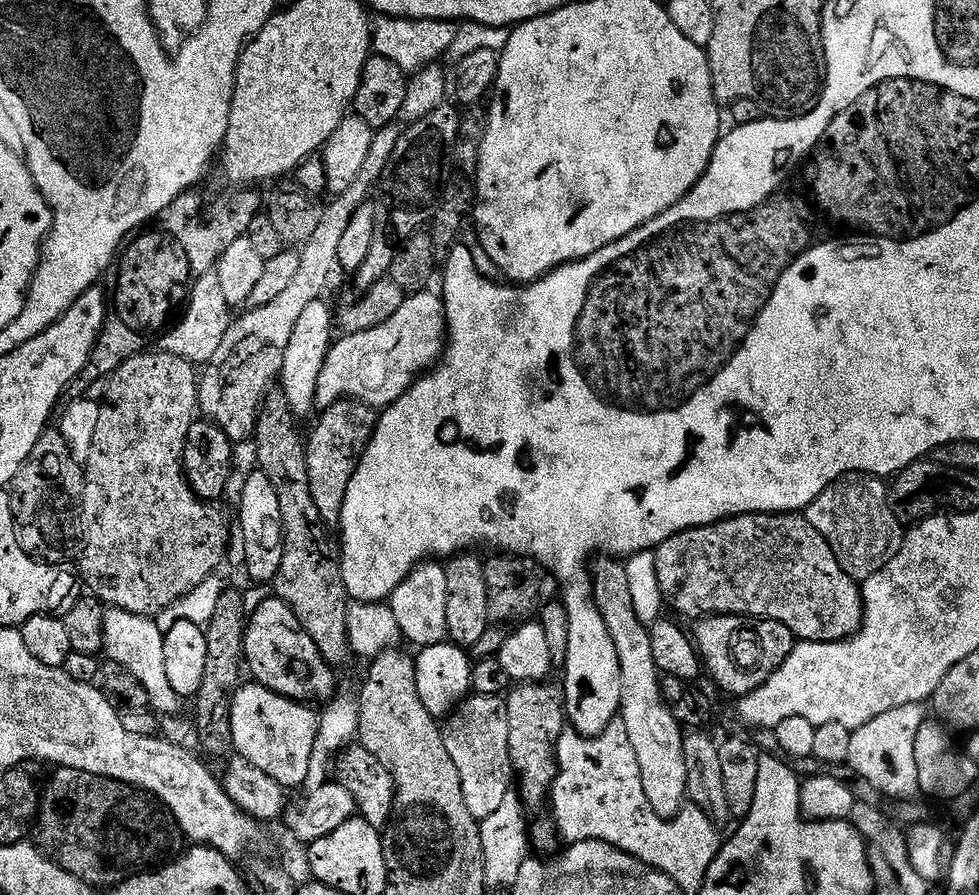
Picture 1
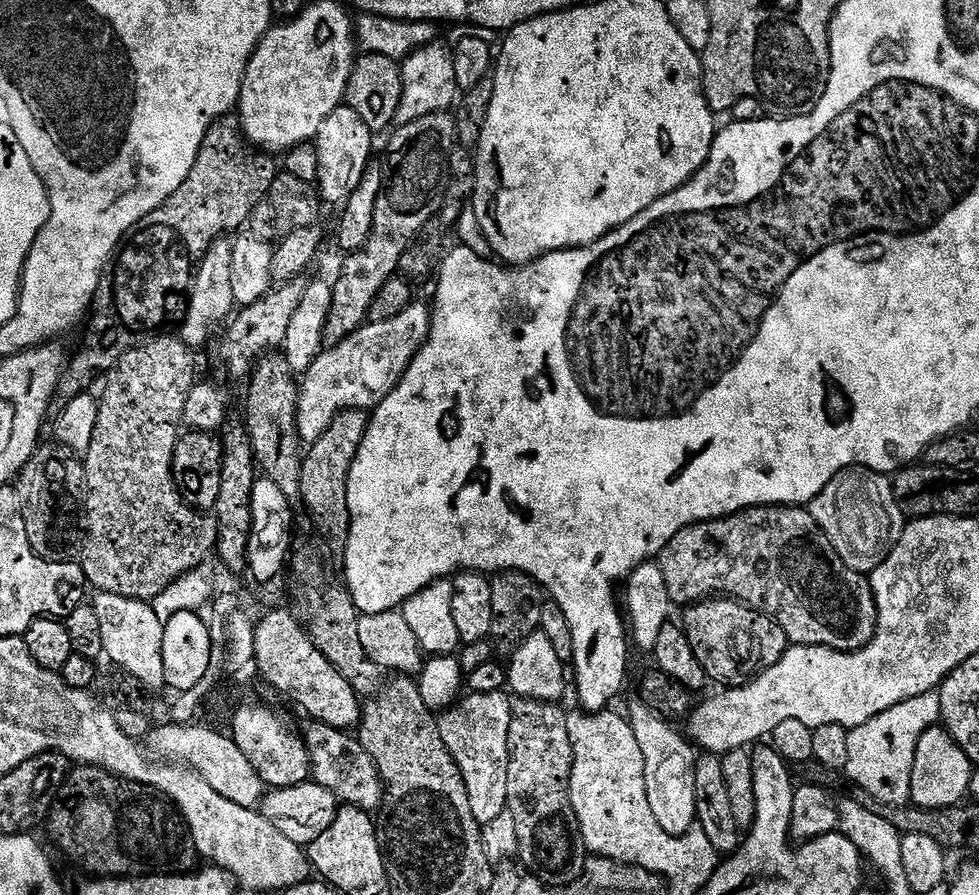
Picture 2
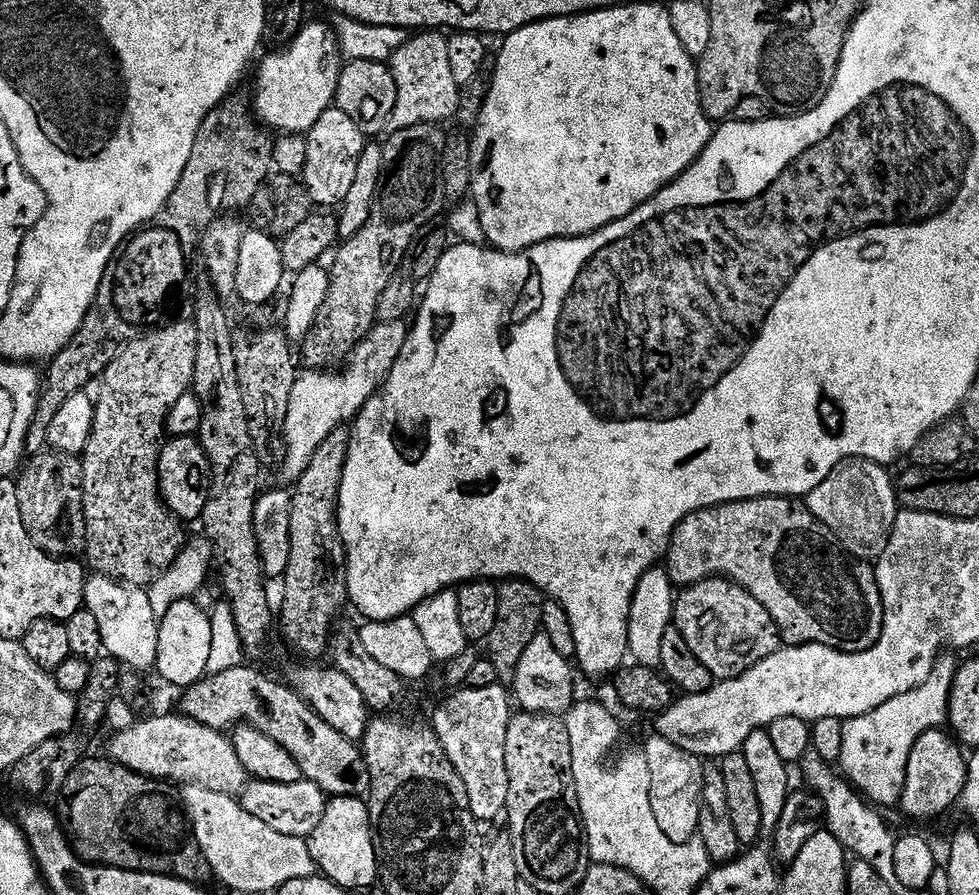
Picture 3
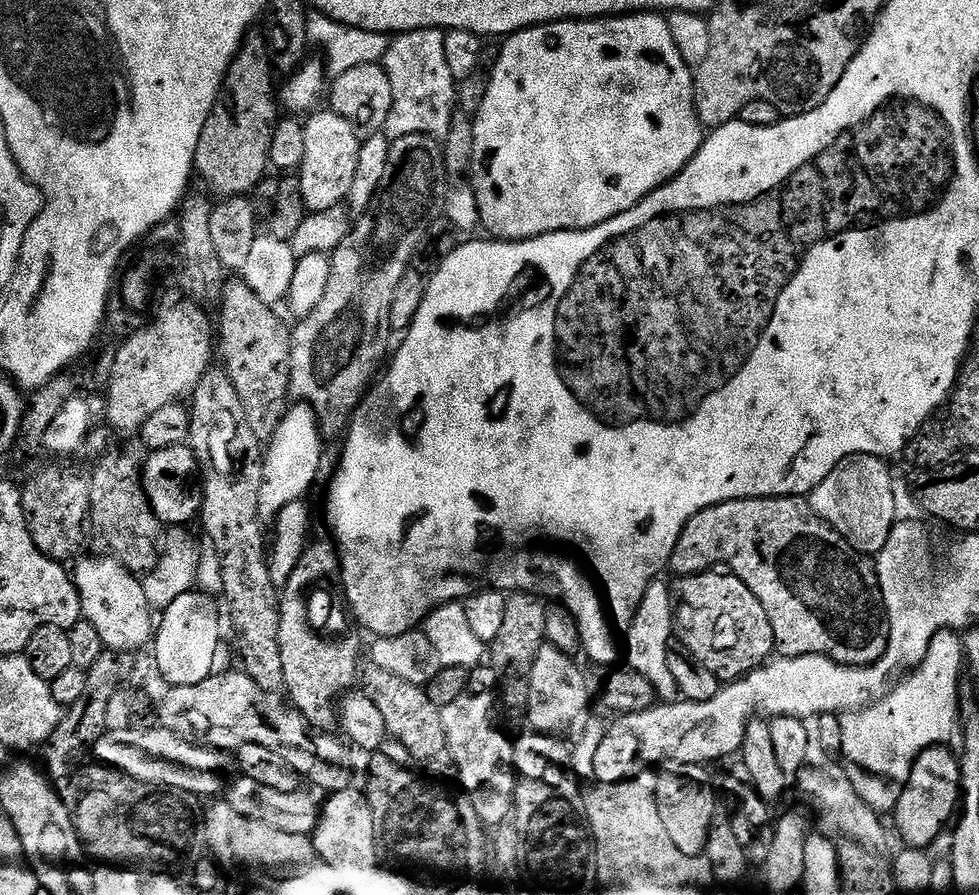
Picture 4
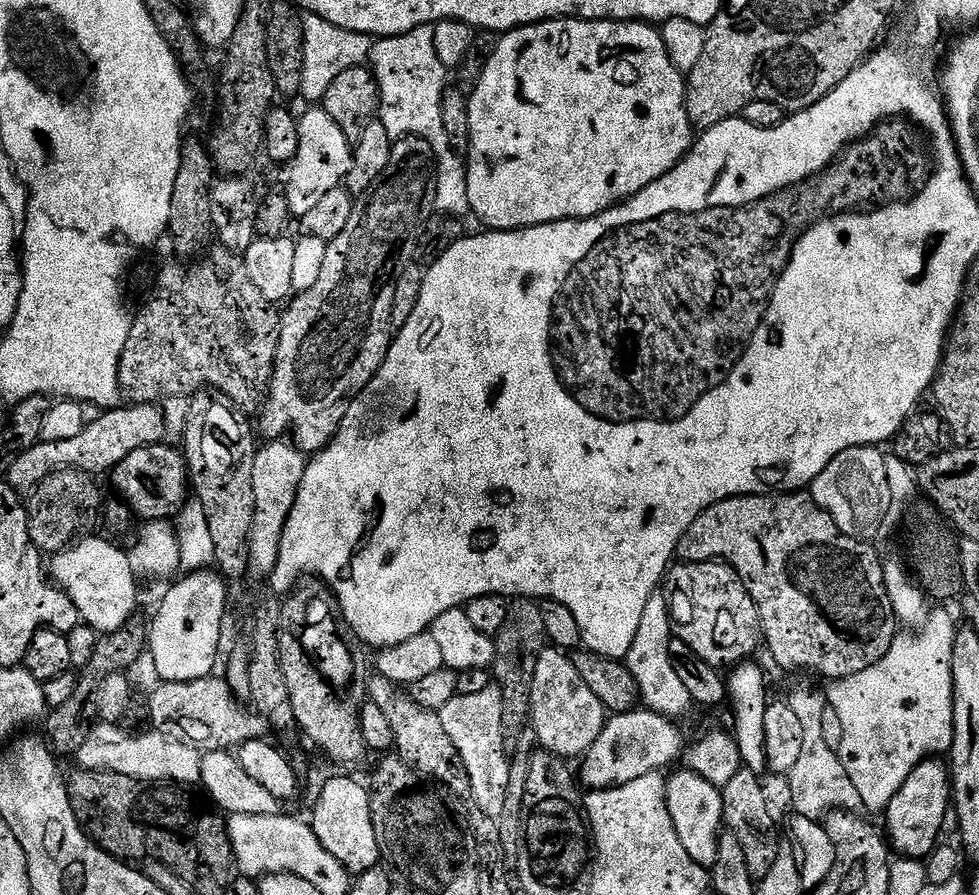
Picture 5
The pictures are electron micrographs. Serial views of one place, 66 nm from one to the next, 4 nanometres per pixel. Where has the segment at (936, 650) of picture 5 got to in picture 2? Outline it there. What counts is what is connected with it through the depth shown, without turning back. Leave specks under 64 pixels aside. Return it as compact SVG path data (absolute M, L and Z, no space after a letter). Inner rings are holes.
M935 691L882 710L882 714L870 718L870 722L849 731L843 775L849 776L866 795L873 796L877 805L885 804L888 808L907 805L911 801L911 768L916 743L919 736L939 720L940 698Z

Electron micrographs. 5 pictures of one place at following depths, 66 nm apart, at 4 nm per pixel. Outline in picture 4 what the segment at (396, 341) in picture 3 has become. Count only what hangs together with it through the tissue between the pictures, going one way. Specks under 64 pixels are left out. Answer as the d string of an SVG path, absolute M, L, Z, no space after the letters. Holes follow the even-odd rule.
M303 402L293 403L285 412L278 430L274 430L272 439L267 441L262 455L261 485L258 486L258 514L261 521L275 521L284 507L306 497L316 475L320 472L320 455L323 454L320 426L316 412Z

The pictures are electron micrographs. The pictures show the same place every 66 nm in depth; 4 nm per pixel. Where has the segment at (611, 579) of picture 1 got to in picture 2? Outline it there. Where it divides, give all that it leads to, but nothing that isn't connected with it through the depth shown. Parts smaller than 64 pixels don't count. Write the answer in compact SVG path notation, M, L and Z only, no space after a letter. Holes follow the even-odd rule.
M635 702L626 709L628 721L632 724L634 738L638 738L638 747L642 750L644 763L644 777L646 778L646 798L650 802L650 810L662 830L671 836L684 836L696 823L696 798L695 798L695 766L698 752L690 743L689 737L679 727L673 726L663 716L658 715L650 706L643 702Z

